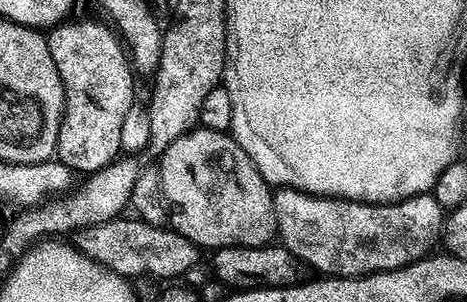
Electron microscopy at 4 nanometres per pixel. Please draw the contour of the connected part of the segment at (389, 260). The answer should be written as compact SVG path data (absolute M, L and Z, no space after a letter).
M281 187L273 194L273 206L275 207L280 244L290 249L297 257L297 260L304 263L308 268L310 265L311 268L318 269L318 274L330 277L370 277L372 273L386 273L392 269L407 267L411 263L430 256L436 250L433 248L439 245L443 237L443 211L437 200L434 199L432 192L420 193L418 197L408 197L406 201L392 201L389 205L370 205L367 201L348 201L342 197L317 197L313 193L301 193L297 189Z

